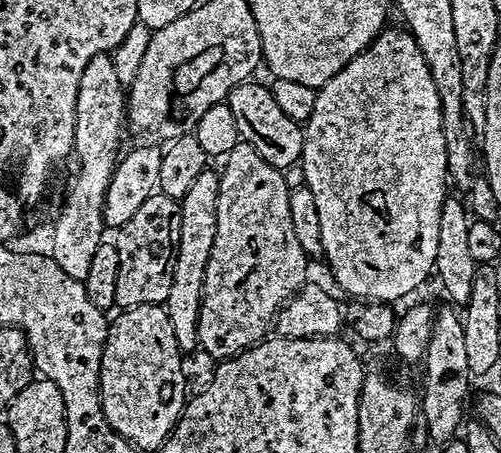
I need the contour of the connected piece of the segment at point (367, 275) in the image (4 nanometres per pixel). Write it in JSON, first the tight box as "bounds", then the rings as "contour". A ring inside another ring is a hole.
{"bounds":[302,26,450,304],"contour":[[[389,26],[380,32],[373,40],[372,44],[362,53],[358,53],[358,57],[351,59],[345,67],[341,69],[337,75],[330,77],[330,81],[326,81],[318,88],[316,100],[314,101],[314,113],[310,113],[304,132],[304,153],[302,156],[302,166],[304,168],[304,186],[310,189],[310,193],[314,193],[314,205],[318,205],[318,225],[320,226],[320,245],[322,248],[323,258],[328,258],[328,263],[332,266],[332,271],[336,274],[336,279],[349,291],[352,295],[361,295],[359,298],[364,301],[379,301],[391,304],[392,299],[400,299],[403,295],[408,295],[411,291],[416,291],[424,282],[427,281],[428,275],[433,274],[436,265],[436,254],[438,253],[438,229],[440,228],[440,210],[446,198],[444,190],[450,187],[448,178],[448,154],[446,153],[446,137],[442,137],[442,113],[440,112],[440,98],[438,97],[438,89],[434,87],[434,77],[430,77],[430,69],[426,65],[426,57],[422,55],[422,49],[418,49],[416,38],[412,36],[411,31]]]}

